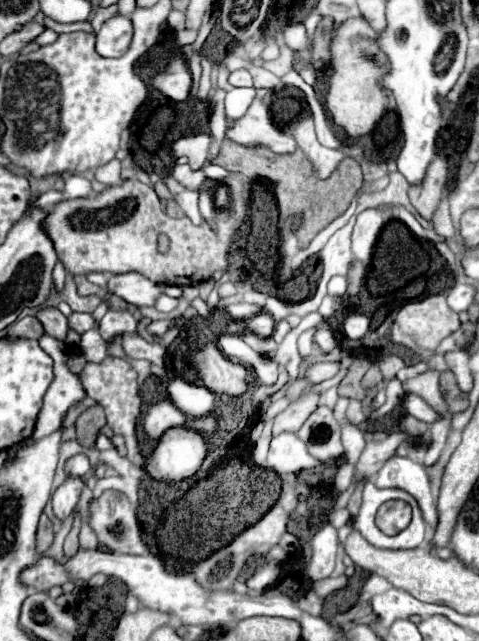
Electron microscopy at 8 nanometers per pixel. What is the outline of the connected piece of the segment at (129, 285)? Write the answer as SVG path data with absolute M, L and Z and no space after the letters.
M124 272L124 274L110 276L106 290L108 294L122 298L136 308L144 308L144 306L154 306L158 294L164 292L164 284L160 284L160 290L158 290L158 284L150 282L142 274Z

